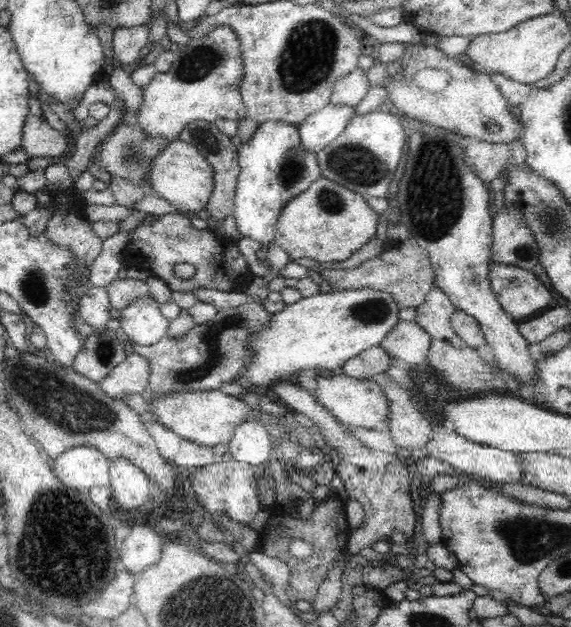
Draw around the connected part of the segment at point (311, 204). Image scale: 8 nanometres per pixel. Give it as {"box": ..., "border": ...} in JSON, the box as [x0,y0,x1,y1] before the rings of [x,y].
{"box":[275,175,378,263],"border":[[[320,175],[308,189],[290,198],[282,207],[275,244],[292,260],[307,257],[318,263],[346,261],[376,234],[376,221],[378,214],[366,204],[363,196]]]}

